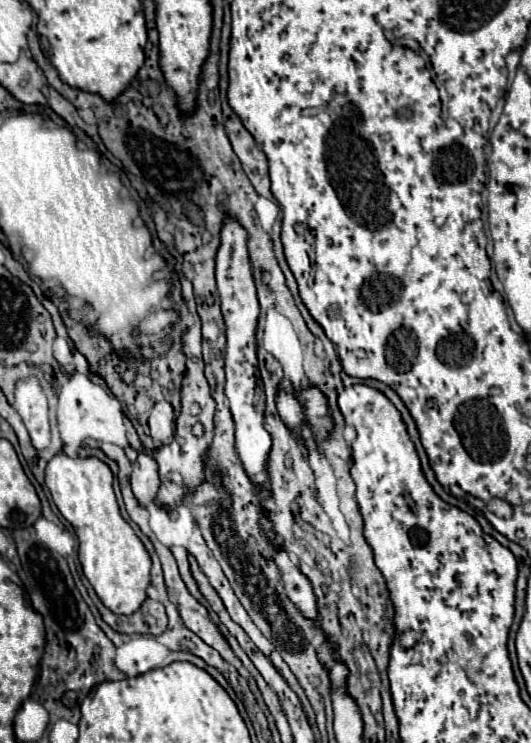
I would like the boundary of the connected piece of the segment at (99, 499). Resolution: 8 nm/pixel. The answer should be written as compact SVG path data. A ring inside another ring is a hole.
M60 452L46 466L46 486L52 500L60 514L74 526L80 540L78 558L84 576L90 580L104 606L114 614L132 614L146 600L152 562L142 540L120 514L112 480L112 470L96 456L70 458Z

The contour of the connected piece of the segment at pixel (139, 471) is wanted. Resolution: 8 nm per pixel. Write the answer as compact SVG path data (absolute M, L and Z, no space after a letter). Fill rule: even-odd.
M140 450L136 462L134 462L134 470L132 470L132 492L138 498L138 502L142 506L148 506L160 488L160 476L158 476L158 462L152 456L152 452L148 450Z

